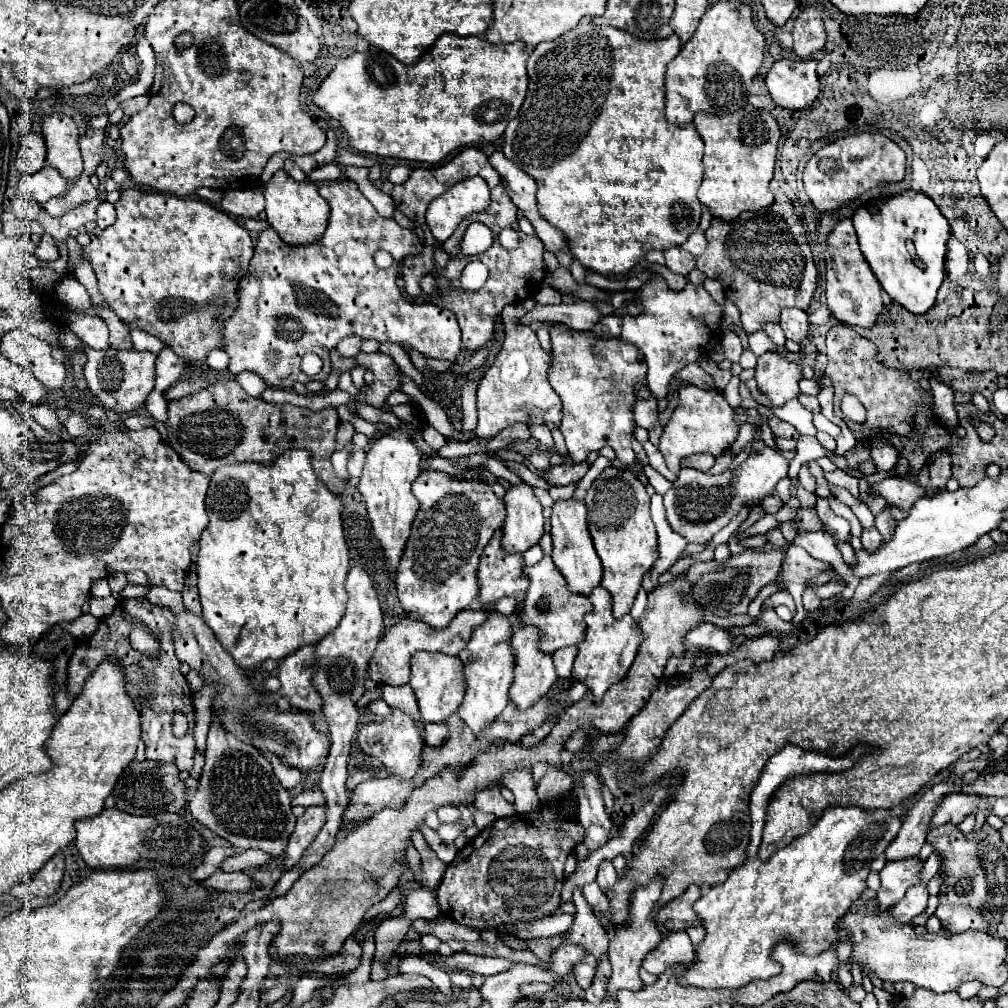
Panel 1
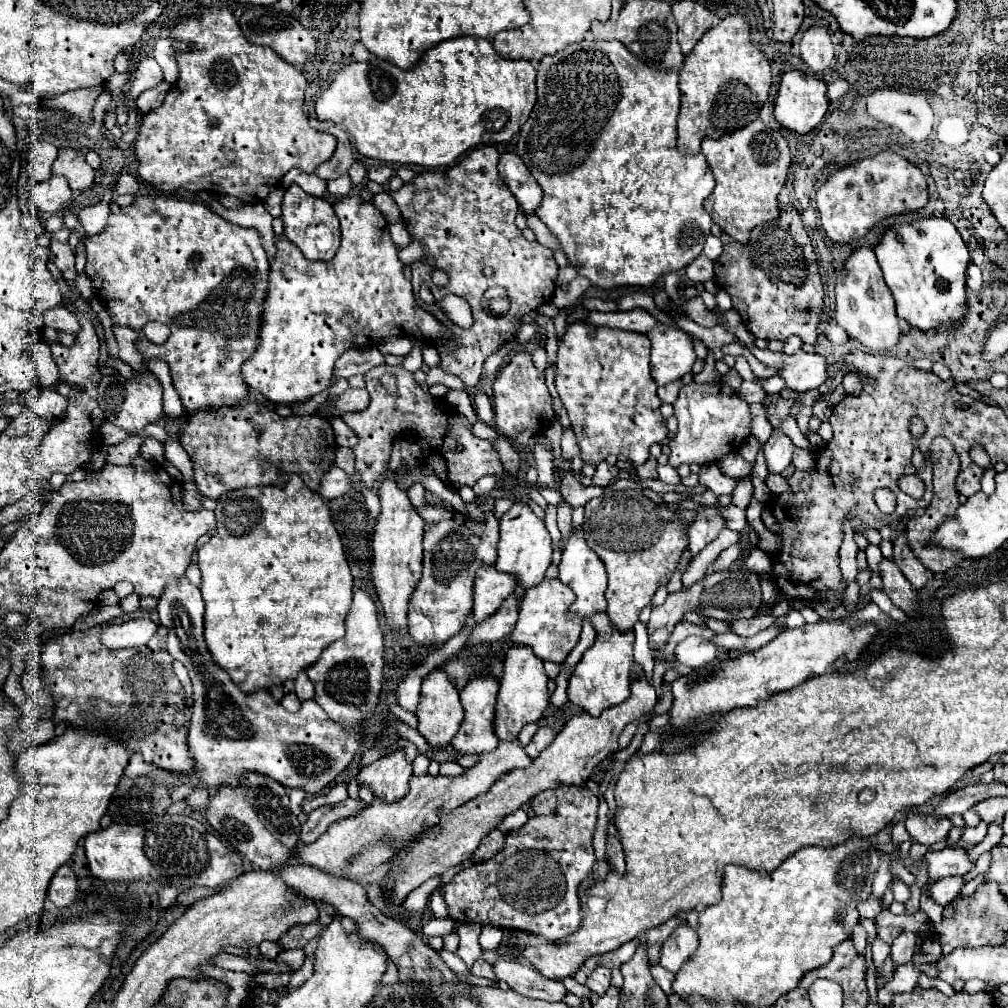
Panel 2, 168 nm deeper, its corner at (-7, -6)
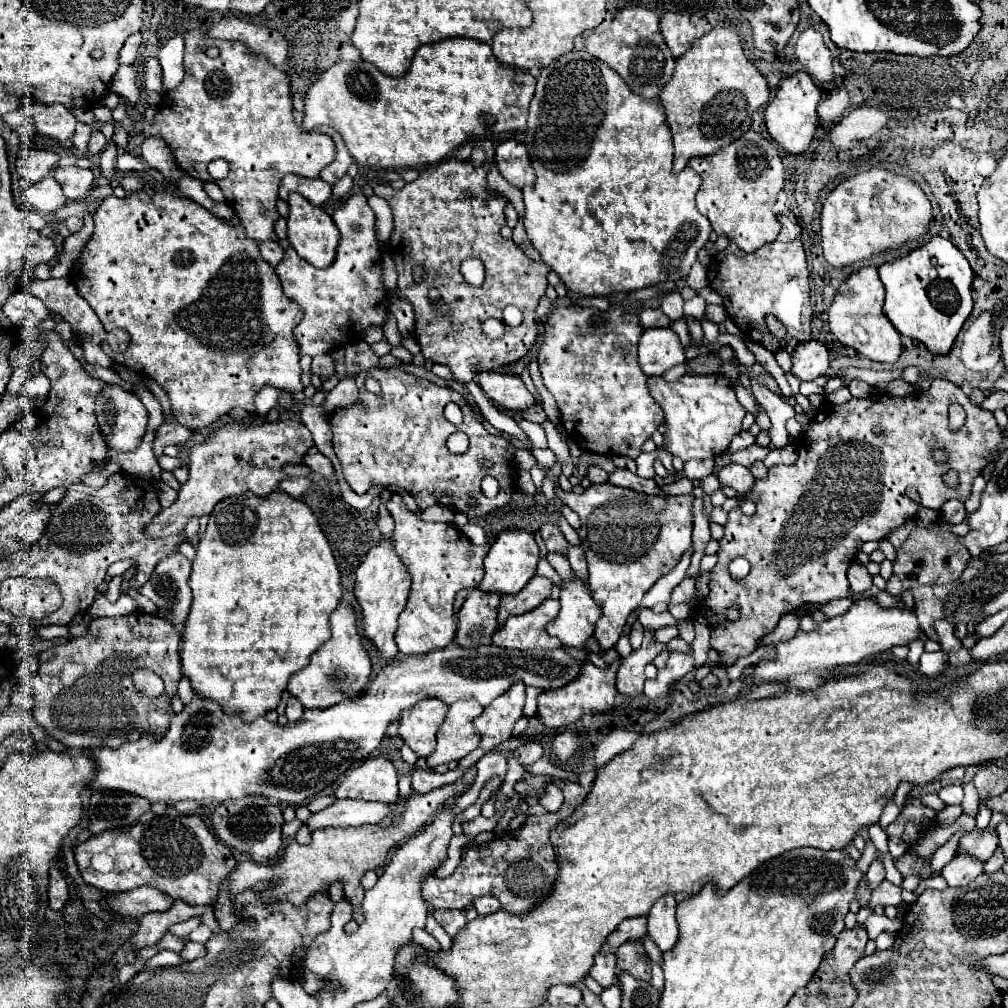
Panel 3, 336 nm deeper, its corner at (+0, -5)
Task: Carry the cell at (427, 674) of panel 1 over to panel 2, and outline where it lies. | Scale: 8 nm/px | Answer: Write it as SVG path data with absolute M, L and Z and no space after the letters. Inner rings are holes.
M435 668L425 680L421 688L419 706L415 710L417 716L417 730L433 748L443 748L451 742L453 734L459 730L461 718L463 718L463 706L459 702L459 692L453 688L453 684L447 680L447 674L441 668Z

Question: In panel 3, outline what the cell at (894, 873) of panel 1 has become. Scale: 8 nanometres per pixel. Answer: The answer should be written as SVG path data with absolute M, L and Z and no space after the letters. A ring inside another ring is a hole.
M974 829L960 839L956 855L970 855L978 861L988 861L992 857L992 853L996 851L996 847L998 847L996 829L986 829L984 833L978 833Z

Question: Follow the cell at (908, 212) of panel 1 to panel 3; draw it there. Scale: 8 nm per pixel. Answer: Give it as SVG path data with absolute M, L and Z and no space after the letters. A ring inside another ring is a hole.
M934 235L906 257L884 263L878 275L886 287L884 315L906 337L924 343L932 353L948 353L966 317L972 313L972 279L968 259L942 235Z

